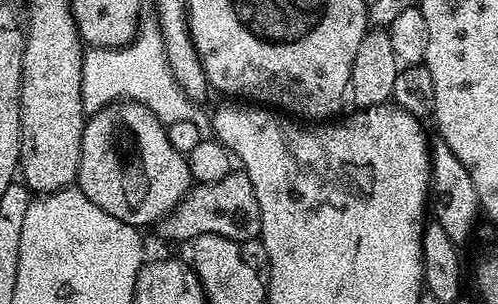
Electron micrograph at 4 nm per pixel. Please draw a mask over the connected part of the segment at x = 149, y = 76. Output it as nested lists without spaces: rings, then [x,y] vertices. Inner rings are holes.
[[[144,19],[135,39],[121,48],[88,47],[83,54],[83,86],[87,90],[115,88],[120,101],[143,104],[164,125],[194,117],[196,105],[188,100],[171,77],[163,34],[154,19]]]

